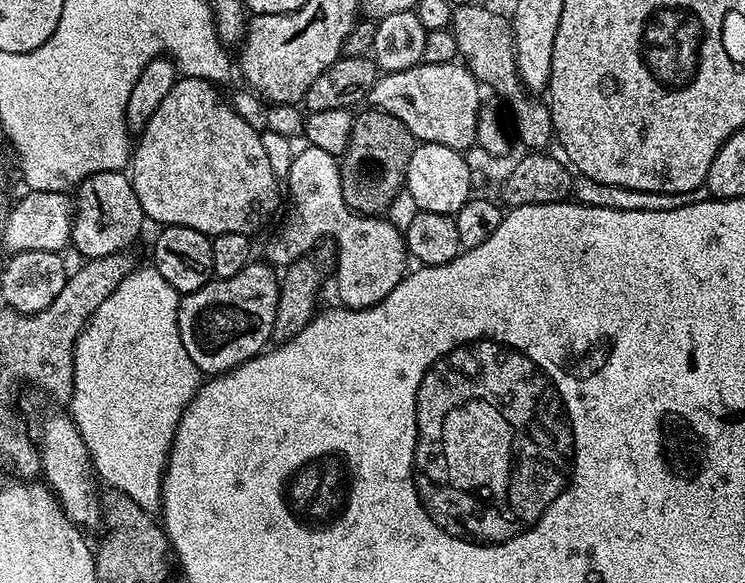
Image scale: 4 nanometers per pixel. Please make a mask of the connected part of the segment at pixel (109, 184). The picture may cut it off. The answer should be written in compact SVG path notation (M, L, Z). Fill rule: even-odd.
M123 171L99 172L93 176L88 176L75 189L71 247L77 248L82 254L81 257L96 260L99 256L131 249L133 247L131 244L139 238L144 224L146 225L146 217L138 202L138 194L134 194L132 181Z

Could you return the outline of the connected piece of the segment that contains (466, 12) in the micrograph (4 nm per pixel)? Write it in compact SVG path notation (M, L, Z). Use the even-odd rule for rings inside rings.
M453 7L452 22L450 31L454 34L454 42L458 42L460 51L459 59L464 67L472 71L472 75L485 89L493 88L502 99L508 103L508 108L512 111L512 116L516 119L516 132L520 135L520 140L528 150L547 149L548 143L553 143L554 133L552 131L552 111L547 103L538 101L526 91L524 84L520 81L520 75L516 69L516 47L514 46L514 34L512 33L512 21L507 15L499 16L496 12L491 12L488 8L460 8Z

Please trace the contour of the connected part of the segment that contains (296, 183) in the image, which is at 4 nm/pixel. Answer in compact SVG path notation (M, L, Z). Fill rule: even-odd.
M311 145L297 151L291 162L289 172L284 177L284 183L288 190L284 198L284 214L279 228L273 230L269 236L264 252L265 261L276 268L285 268L294 263L298 258L307 255L311 251L310 245L310 214L324 214L327 232L334 238L335 251L338 255L334 260L334 276L336 272L336 292L340 295L339 303L346 308L372 308L378 302L382 302L398 286L398 282L404 279L410 268L408 248L404 245L404 233L398 227L395 228L390 221L380 216L362 216L348 208L341 196L341 172L339 161L335 155L325 150L320 150Z

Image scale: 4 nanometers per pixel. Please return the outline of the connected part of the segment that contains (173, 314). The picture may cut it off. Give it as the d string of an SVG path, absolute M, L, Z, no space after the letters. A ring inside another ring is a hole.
M154 266L137 267L122 282L106 302L94 310L84 331L76 340L72 358L72 398L70 415L82 434L82 442L92 461L95 475L109 489L121 492L142 508L160 508L160 487L164 484L164 466L176 427L187 406L196 397L202 383L202 373L186 354L178 334L178 310L182 296L158 274Z

